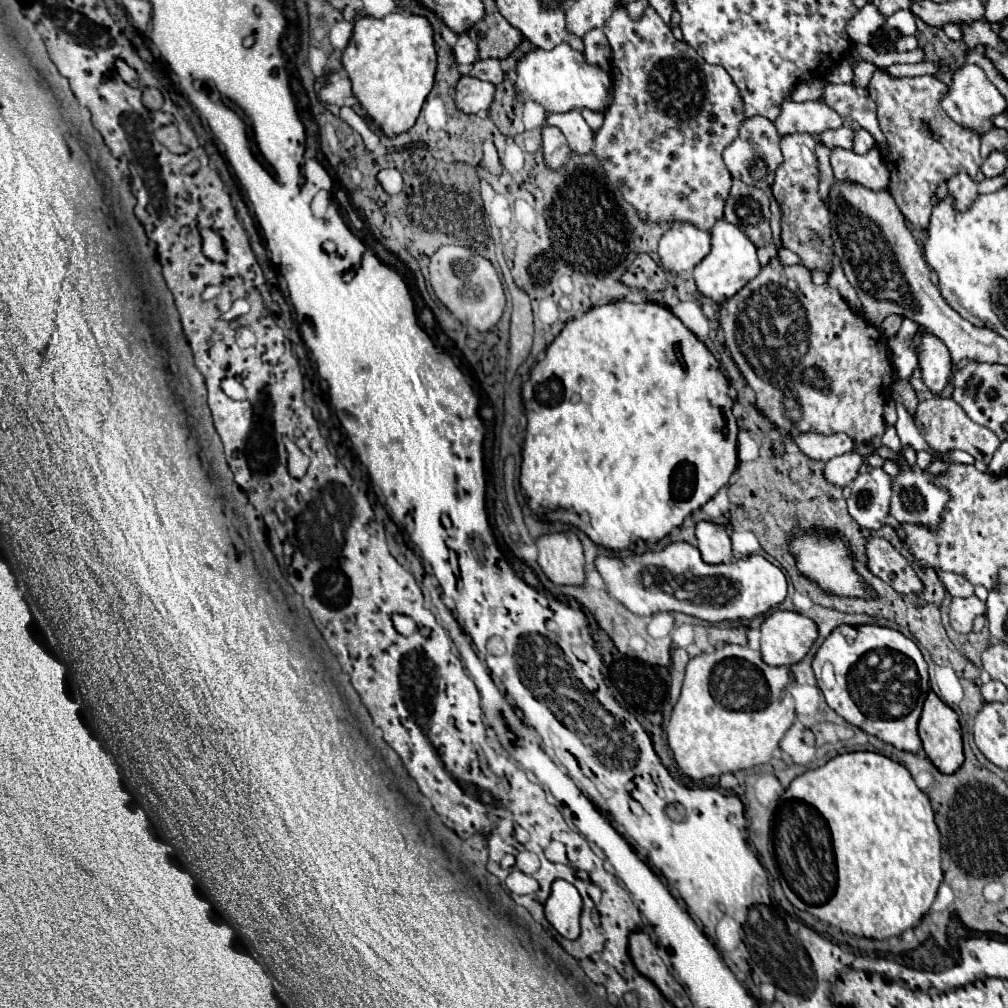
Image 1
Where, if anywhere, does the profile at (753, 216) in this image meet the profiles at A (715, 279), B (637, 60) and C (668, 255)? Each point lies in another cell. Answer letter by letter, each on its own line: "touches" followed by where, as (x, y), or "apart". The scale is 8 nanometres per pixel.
A: touches (742, 231)
B: touches (727, 197)
C: apart

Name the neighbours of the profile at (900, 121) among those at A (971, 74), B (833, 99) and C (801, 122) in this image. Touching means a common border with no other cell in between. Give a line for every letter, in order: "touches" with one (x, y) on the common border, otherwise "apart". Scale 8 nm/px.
A: touches (953, 119)
B: touches (877, 119)
C: apart

